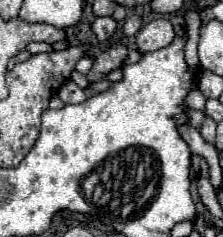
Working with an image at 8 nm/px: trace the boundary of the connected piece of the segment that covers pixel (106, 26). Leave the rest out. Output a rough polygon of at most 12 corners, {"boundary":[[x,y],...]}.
{"boundary":[[97,17],[91,25],[99,41],[105,41],[117,29],[113,17]]}

